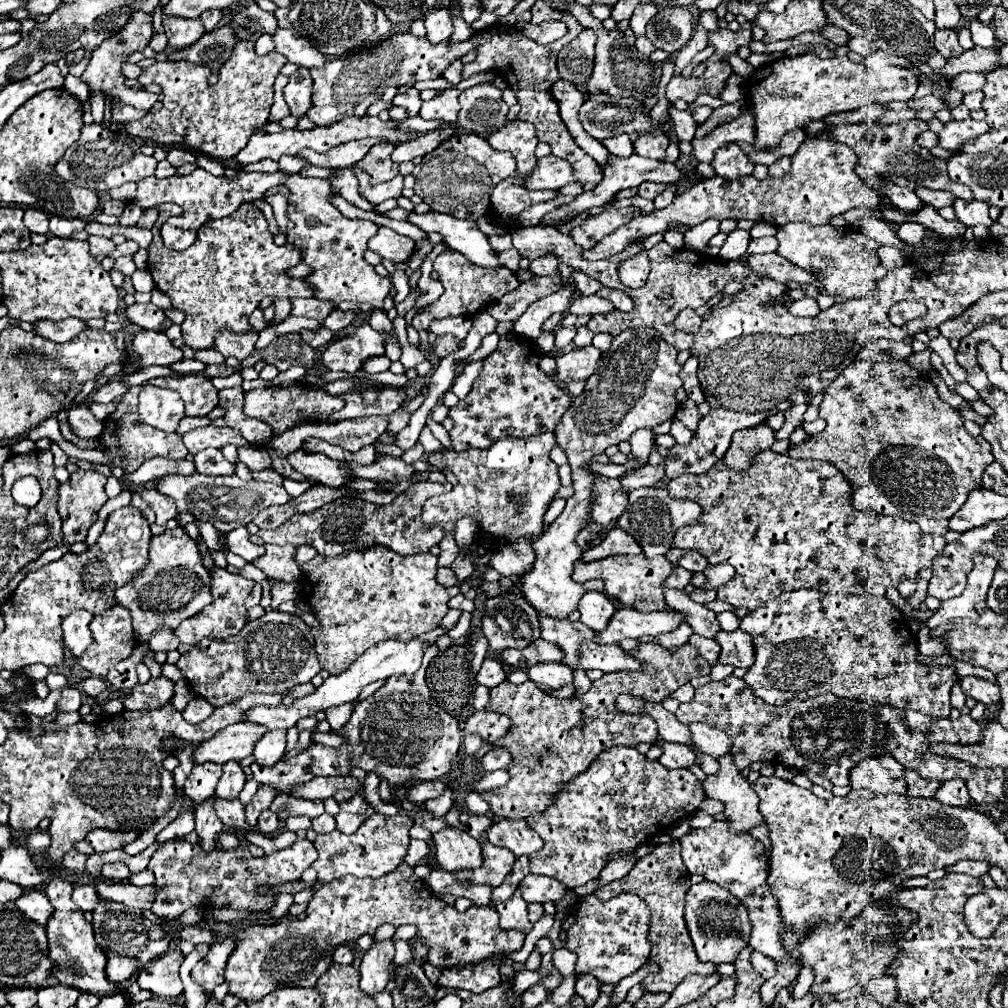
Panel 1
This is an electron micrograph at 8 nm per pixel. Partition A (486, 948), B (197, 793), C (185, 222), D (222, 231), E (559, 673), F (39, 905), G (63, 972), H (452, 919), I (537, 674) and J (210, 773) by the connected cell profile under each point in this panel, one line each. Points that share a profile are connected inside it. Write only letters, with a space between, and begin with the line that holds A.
A H
B J
C
D
E I
F
G

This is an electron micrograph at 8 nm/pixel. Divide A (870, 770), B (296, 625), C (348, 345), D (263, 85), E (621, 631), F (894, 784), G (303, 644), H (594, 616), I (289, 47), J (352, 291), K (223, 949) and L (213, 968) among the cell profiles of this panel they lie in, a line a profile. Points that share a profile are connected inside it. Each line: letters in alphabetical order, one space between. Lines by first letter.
A F
B G
C
D
E
H
I
J
K L

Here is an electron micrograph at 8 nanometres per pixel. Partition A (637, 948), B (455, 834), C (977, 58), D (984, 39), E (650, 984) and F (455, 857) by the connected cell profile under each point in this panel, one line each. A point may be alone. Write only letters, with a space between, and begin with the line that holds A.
A
B F
C
D
E

